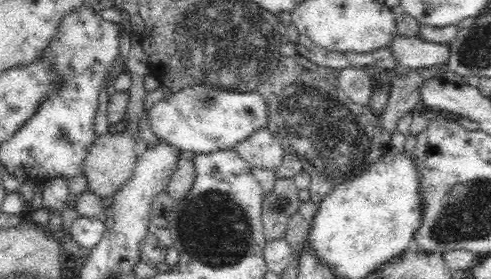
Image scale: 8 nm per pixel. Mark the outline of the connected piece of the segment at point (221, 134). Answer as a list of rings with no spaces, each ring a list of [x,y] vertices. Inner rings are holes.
[[[199,83],[180,88],[176,92],[168,91],[168,96],[165,99],[154,103],[150,109],[145,109],[144,118],[148,119],[150,129],[154,131],[158,140],[170,143],[181,152],[194,152],[197,155],[230,149],[236,142],[266,128],[269,122],[269,107],[266,105],[266,99],[257,90],[250,92],[228,91]]]

